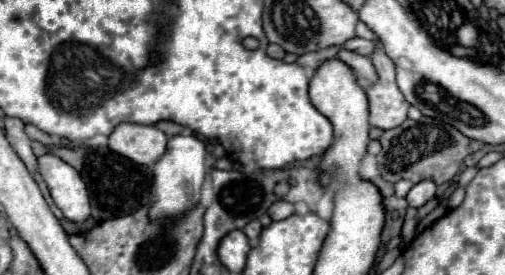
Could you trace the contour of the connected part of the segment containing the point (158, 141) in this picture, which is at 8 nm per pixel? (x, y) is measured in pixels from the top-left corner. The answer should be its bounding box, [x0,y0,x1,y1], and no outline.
[109,122,167,164]

